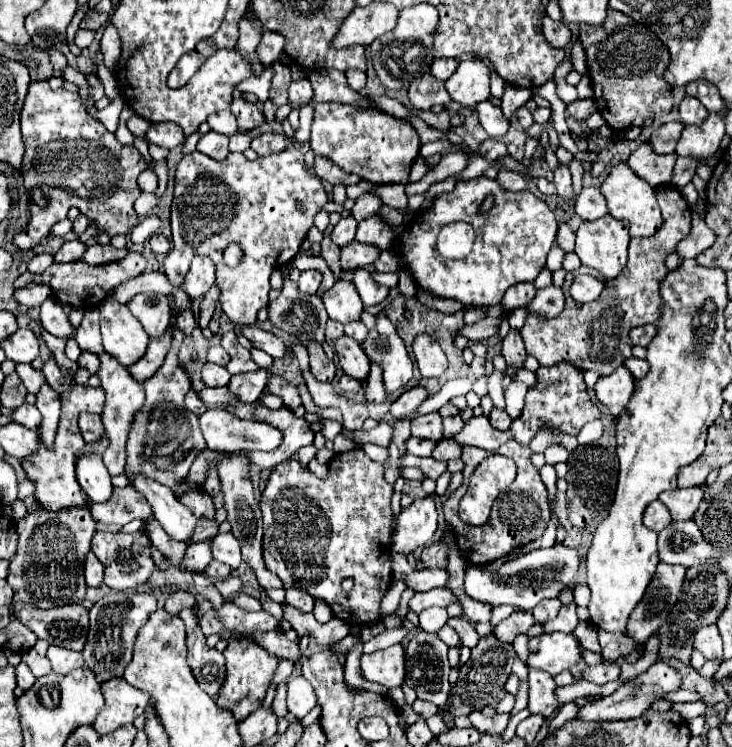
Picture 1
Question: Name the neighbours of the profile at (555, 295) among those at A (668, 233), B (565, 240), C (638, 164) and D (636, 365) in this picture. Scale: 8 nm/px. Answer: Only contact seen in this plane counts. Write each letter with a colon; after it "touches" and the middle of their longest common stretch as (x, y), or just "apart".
A: touches (555, 316)
B: apart
C: apart
D: apart

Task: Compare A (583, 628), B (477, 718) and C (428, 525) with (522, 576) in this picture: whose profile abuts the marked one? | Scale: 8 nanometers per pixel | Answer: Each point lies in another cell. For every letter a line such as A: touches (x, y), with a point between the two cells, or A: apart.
A: apart
B: apart
C: apart

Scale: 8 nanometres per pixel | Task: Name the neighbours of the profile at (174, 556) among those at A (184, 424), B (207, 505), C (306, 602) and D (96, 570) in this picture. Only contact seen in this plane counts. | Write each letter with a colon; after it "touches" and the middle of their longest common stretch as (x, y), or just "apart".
A: apart
B: apart
C: apart
D: apart

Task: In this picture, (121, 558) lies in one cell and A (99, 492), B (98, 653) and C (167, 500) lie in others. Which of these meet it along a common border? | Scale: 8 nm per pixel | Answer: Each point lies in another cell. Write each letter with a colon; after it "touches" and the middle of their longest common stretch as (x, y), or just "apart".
A: apart
B: touches (121, 590)
C: apart

